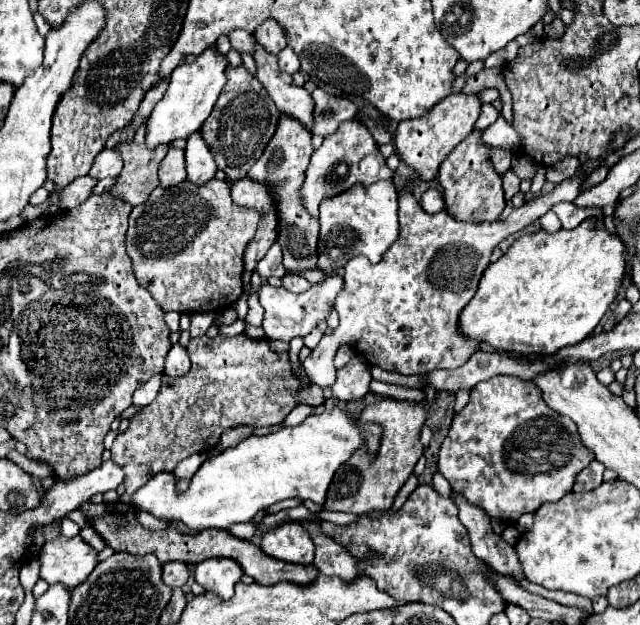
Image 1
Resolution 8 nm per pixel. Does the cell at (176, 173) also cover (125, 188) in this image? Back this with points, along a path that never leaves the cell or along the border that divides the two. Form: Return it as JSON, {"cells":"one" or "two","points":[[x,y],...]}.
{"cells":"two","points":[[160,187],[160,180],[158,179],[158,169],[161,165],[161,162],[163,161],[163,158],[165,158],[165,156],[167,155],[168,147]]}

